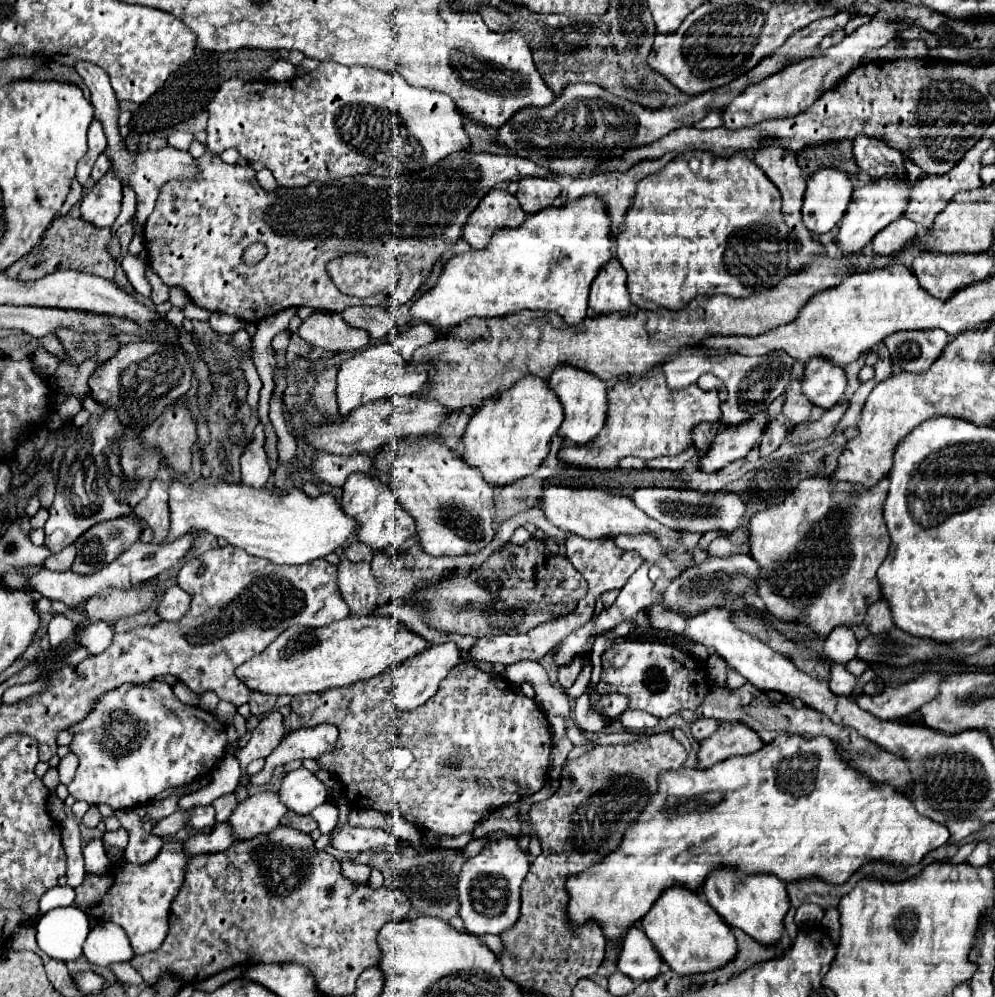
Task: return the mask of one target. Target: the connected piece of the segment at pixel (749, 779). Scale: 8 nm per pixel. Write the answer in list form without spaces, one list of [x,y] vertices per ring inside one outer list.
[[[783,734],[783,736],[777,736],[773,742],[765,744],[755,754],[733,756],[733,758],[727,758],[719,764],[713,764],[707,770],[679,768],[679,770],[663,772],[659,776],[659,788],[651,796],[651,804],[637,818],[637,822],[625,832],[621,846],[615,852],[611,852],[597,866],[581,872],[579,876],[571,876],[571,880],[567,880],[567,892],[569,892],[567,914],[571,916],[571,922],[575,922],[575,924],[583,924],[585,920],[591,920],[591,918],[597,920],[603,928],[603,934],[611,940],[617,940],[627,932],[627,928],[633,922],[639,922],[649,912],[649,908],[661,896],[661,892],[665,888],[671,888],[671,886],[677,884],[677,886],[697,890],[705,882],[705,878],[711,874],[711,870],[717,868],[717,866],[723,866],[723,864],[737,866],[745,874],[775,874],[783,882],[793,882],[793,880],[801,880],[801,878],[819,876],[825,882],[843,884],[865,860],[885,860],[885,862],[891,862],[891,864],[907,866],[907,864],[919,862],[927,852],[943,846],[947,840],[949,840],[947,828],[943,824],[939,824],[935,820],[927,820],[927,816],[915,812],[915,806],[911,806],[911,800],[907,800],[907,794],[899,792],[897,788],[891,788],[889,784],[881,784],[881,786],[871,784],[871,780],[863,780],[863,776],[859,776],[859,772],[851,772],[851,768],[847,768],[847,762],[839,760],[839,754],[835,752],[835,744],[831,744],[831,740],[827,740],[825,736],[817,736],[817,738],[807,740],[799,734]]]

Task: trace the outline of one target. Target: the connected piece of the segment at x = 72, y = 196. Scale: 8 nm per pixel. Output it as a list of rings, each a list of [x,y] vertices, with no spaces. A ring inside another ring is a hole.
[[[74,178],[72,180],[69,194],[67,194],[67,200],[65,200],[65,204],[63,204],[63,208],[61,208],[61,212],[59,212],[59,214],[69,214],[69,210],[73,208],[73,204],[75,204],[75,202],[79,202],[79,200],[81,200],[81,196],[83,196],[83,186],[81,186],[76,178]]]

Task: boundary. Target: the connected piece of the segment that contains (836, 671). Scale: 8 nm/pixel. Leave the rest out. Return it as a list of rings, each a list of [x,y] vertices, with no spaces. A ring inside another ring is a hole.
[[[829,664],[829,672],[831,672],[831,678],[829,678],[831,690],[839,696],[851,696],[851,692],[855,688],[863,688],[875,676],[875,672],[869,668],[865,674],[855,678],[851,672],[847,672],[847,668],[843,664]]]

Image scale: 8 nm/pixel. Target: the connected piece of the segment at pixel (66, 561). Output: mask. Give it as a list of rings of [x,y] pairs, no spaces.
[[[67,546],[67,548],[63,548],[59,554],[53,554],[51,558],[47,558],[47,560],[45,560],[45,566],[47,566],[49,570],[65,572],[65,570],[71,568],[73,558],[75,558],[75,548],[73,548],[73,546]]]

